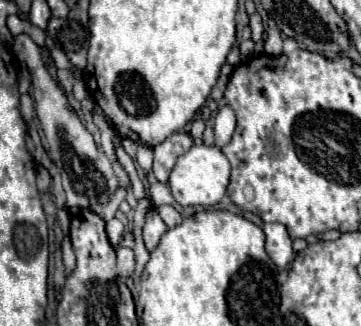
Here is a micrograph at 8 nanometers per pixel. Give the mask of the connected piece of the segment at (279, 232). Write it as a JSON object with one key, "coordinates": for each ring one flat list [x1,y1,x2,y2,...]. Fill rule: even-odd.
{"coordinates":[[266,223,262,229,266,233,266,253,268,253,268,257,280,269,284,269,294,259,292,239,290,239,286,227,280,225,280,223]]}

